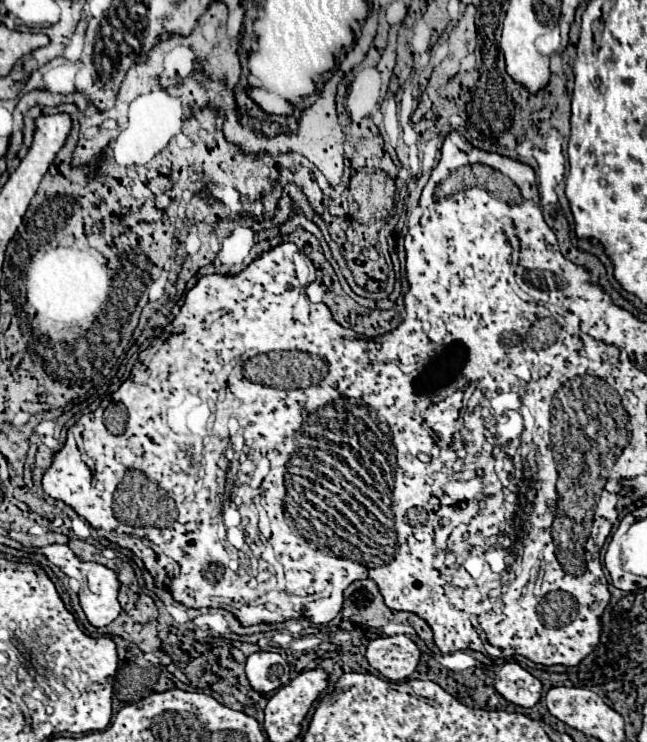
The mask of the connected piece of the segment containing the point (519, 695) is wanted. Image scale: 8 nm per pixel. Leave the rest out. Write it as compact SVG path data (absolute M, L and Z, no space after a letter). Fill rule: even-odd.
M507 662L495 676L495 690L509 702L531 708L541 698L541 682L521 668L517 662Z

